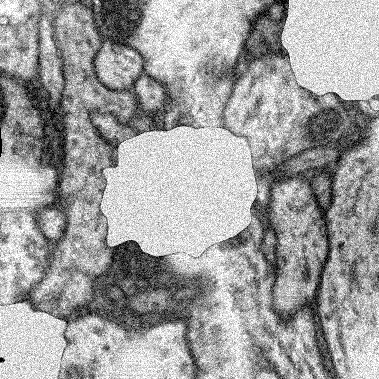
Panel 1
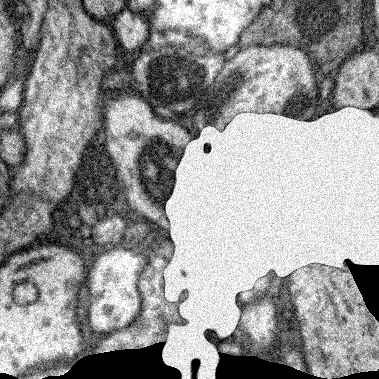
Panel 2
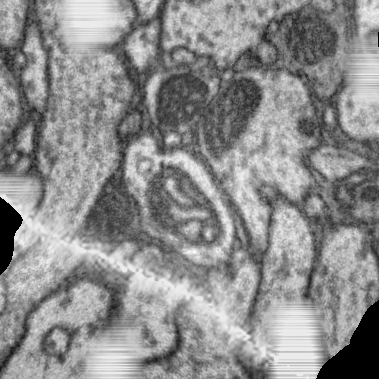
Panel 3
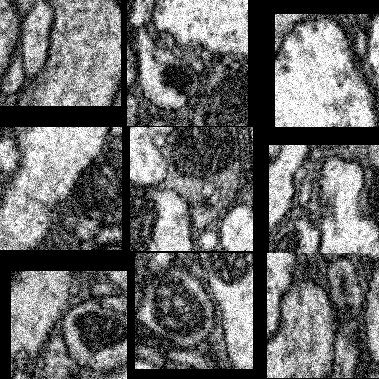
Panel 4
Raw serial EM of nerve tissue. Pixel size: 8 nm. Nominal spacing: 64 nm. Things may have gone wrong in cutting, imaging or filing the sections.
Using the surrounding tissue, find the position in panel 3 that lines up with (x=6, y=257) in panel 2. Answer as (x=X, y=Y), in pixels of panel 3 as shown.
(x=33, y=303)

